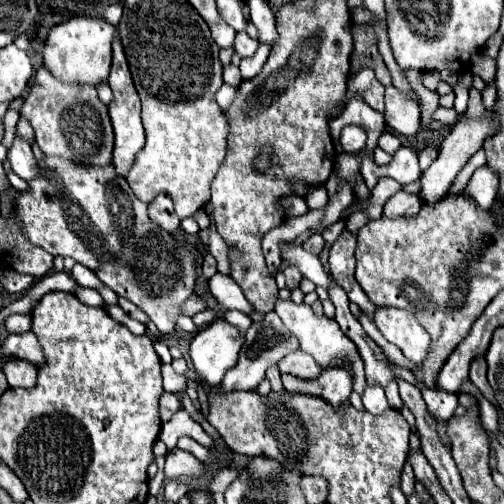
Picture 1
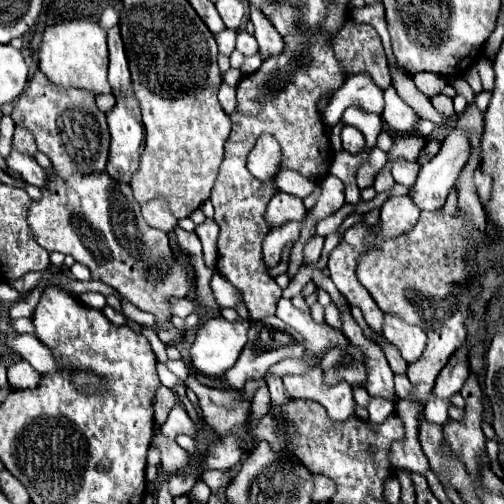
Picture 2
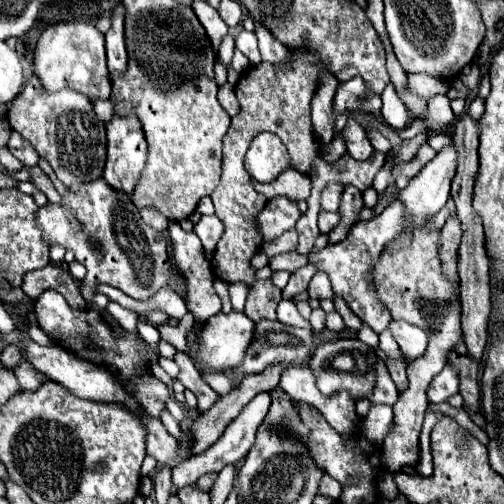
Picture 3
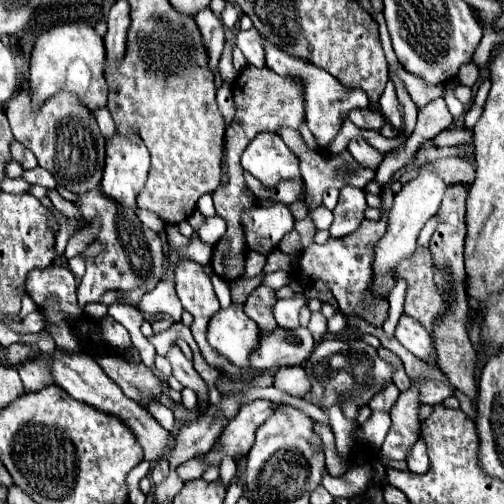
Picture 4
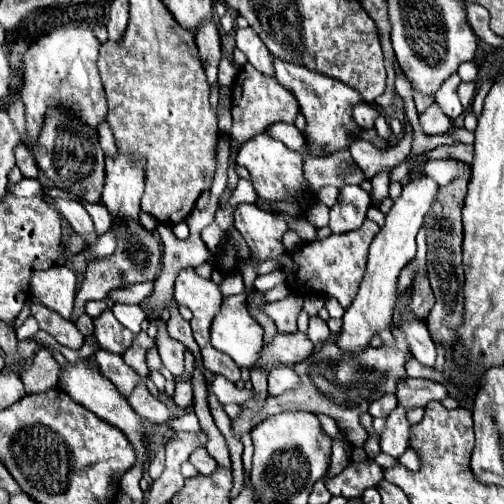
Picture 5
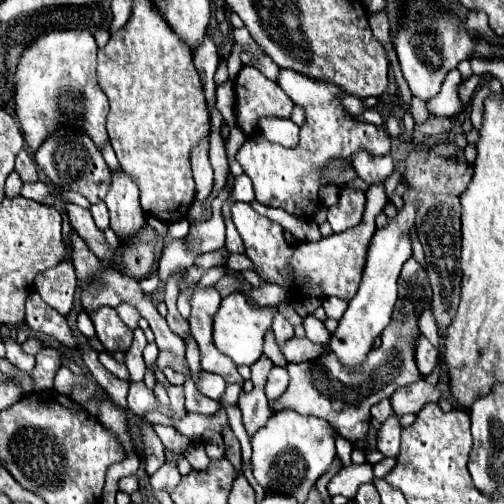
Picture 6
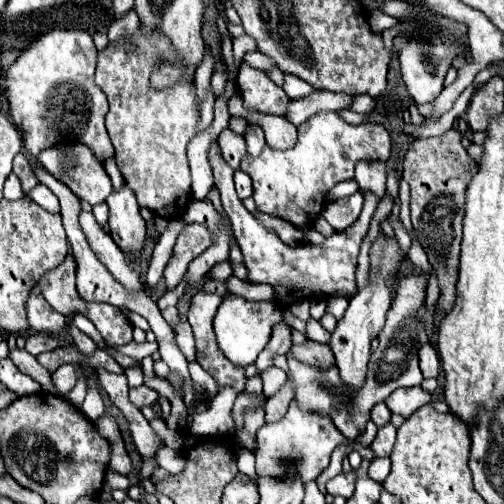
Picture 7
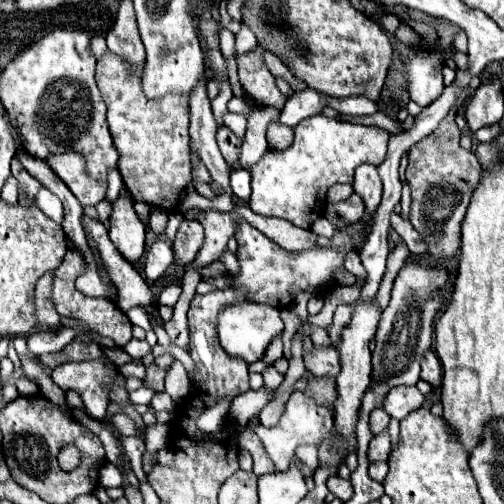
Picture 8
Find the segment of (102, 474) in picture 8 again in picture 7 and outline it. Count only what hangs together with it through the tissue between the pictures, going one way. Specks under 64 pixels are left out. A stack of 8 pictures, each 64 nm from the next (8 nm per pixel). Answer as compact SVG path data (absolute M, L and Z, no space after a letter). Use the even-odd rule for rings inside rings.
M106 470L106 476L104 476L104 484L108 484L110 488L120 488L120 490L128 490L130 488L130 480L118 472L112 472L112 470Z

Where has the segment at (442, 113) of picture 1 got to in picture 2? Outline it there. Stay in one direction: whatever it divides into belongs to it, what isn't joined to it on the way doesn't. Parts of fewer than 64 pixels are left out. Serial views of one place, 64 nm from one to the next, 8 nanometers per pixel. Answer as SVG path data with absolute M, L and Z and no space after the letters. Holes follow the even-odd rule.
M390 68L390 74L392 74L392 86L396 88L398 96L416 112L418 118L424 118L424 120L432 120L434 124L446 124L448 118L444 118L442 114L438 114L432 104L430 104L430 98L426 98L412 82L412 78L408 74L402 72L402 68Z

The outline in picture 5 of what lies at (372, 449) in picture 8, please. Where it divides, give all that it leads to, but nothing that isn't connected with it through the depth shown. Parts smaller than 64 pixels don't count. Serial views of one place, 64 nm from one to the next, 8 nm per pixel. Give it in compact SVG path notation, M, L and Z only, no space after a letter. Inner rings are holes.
M398 406L386 420L386 426L380 436L380 450L390 454L392 458L400 458L408 448L408 432L410 424L406 420L406 412Z

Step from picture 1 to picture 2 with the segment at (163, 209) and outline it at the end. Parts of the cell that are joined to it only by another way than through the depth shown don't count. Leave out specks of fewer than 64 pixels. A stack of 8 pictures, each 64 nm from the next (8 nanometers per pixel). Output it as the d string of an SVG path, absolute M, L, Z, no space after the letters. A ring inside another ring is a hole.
M156 198L156 200L150 200L142 206L142 216L144 220L152 226L152 228L158 228L162 232L170 232L174 226L176 226L176 218L168 212L168 206L164 204L164 200Z

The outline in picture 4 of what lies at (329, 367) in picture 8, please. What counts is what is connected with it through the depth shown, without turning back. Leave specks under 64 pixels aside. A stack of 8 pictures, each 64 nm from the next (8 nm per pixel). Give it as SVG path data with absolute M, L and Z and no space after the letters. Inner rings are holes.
M276 328L272 334L262 332L260 344L250 356L250 366L256 370L270 370L270 368L280 368L280 366L298 366L310 356L312 350L314 350L314 338L308 332L308 328L298 328L292 332L288 332L284 328Z

